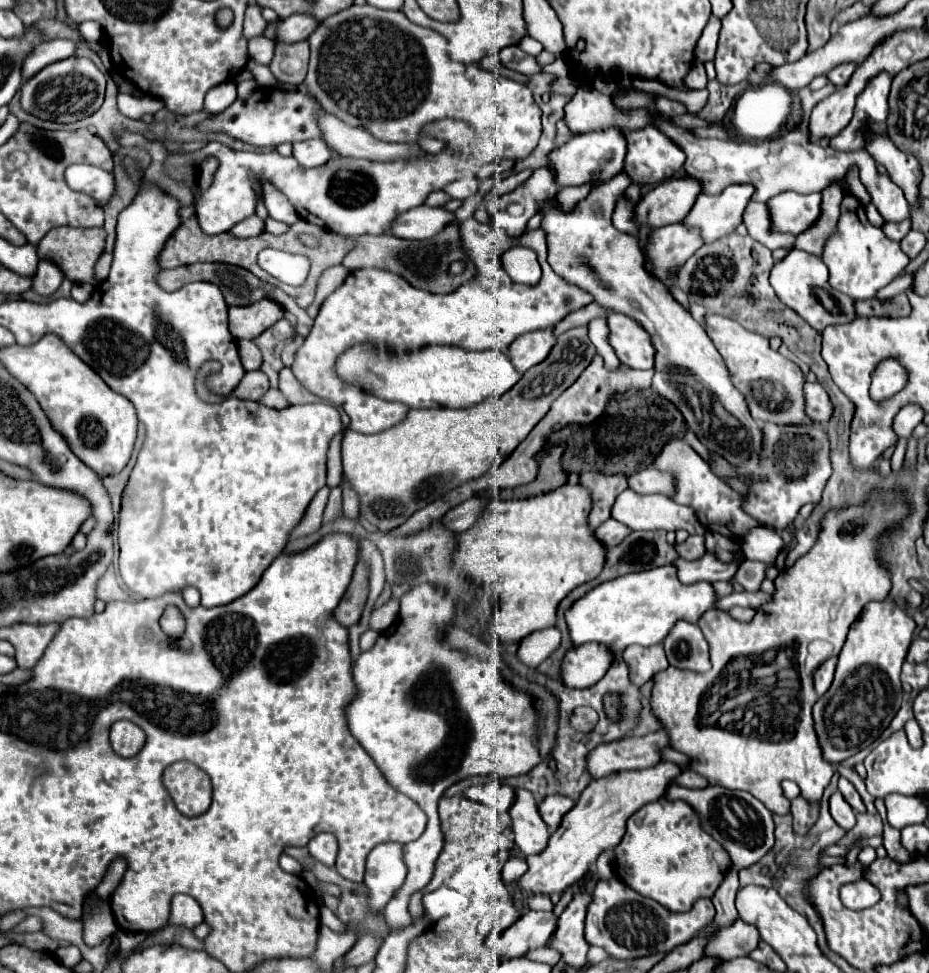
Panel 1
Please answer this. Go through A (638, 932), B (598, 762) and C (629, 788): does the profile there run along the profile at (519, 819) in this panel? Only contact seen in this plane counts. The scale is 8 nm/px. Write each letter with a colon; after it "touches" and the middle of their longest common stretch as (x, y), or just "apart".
A: apart
B: apart
C: touches (543, 849)

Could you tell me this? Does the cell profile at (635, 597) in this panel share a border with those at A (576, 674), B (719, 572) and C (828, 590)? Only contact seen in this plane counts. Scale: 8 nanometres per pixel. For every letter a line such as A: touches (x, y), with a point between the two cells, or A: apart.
A: touches (596, 642)
B: touches (689, 583)
C: touches (704, 613)

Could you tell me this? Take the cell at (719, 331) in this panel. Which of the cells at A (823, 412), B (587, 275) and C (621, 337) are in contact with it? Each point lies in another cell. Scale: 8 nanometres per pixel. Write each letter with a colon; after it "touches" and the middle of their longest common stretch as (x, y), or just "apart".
A: touches (803, 399)
B: touches (731, 379)
C: apart

